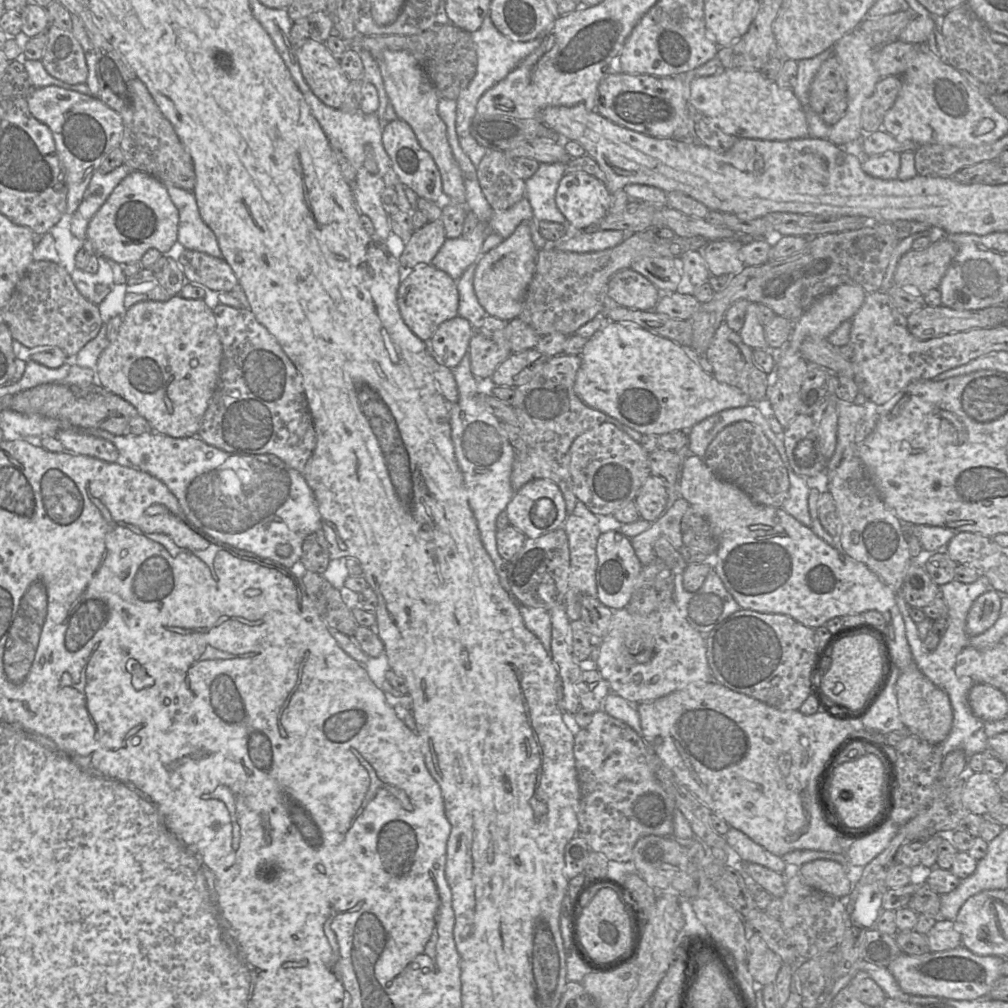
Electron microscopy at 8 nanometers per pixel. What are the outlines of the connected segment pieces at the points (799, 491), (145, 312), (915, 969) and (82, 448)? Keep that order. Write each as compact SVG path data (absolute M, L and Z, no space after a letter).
M790 463L784 465L784 467L787 470L790 487L782 508L800 523L811 528L812 520L808 507L811 479L797 475L791 468Z
M175 295L164 302L143 301L126 311L117 338L100 354L96 384L133 405L149 422L153 432L174 438L197 436L218 383L222 353L213 310L203 299L185 299Z
M961 945L952 950L922 955L901 953L887 969L907 994L975 1000L988 997L993 985L1002 976L1001 966L1005 959L998 956L980 956Z
M60 430L55 435L64 446L65 450L76 455L85 455L108 463L121 462L117 448L103 438L77 433L74 431Z

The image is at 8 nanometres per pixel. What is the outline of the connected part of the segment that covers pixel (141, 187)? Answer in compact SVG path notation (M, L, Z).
M134 170L112 191L89 222L87 239L106 259L120 265L140 262L149 249L168 253L178 238L179 214L164 184L154 176Z

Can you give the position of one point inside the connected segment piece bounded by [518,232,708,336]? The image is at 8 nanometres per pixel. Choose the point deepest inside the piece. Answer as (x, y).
(568, 289)

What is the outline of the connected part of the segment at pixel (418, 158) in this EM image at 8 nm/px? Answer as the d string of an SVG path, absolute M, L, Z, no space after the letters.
M402 119L383 122L382 143L391 159L391 167L403 184L412 189L420 198L432 202L447 200L443 192L441 174L433 157L421 147L408 123Z

